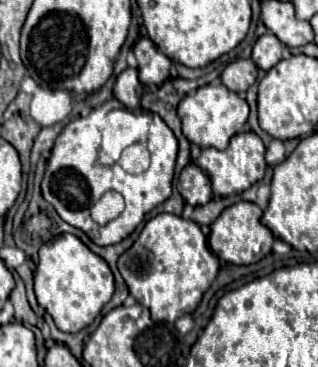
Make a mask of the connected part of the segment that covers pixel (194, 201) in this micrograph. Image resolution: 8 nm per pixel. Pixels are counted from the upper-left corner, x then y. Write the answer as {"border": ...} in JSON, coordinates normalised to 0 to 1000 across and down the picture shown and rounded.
{"border":[[[594,441],[557,496],[557,518],[601,561],[638,561],[664,545],[664,496],[657,480],[607,441]]]}

